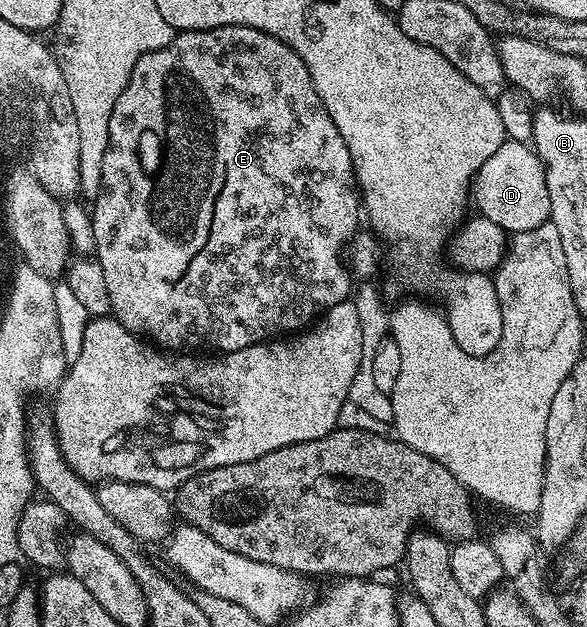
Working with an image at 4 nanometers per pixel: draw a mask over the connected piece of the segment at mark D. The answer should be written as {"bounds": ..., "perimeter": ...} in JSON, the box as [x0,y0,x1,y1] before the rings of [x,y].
{"bounds":[472,138,550,233],"perimeter":[[[507,138],[505,143],[484,161],[474,177],[472,203],[478,206],[477,214],[488,221],[496,221],[508,233],[536,229],[550,218],[548,185],[545,184],[546,165],[542,163],[529,142]]]}

